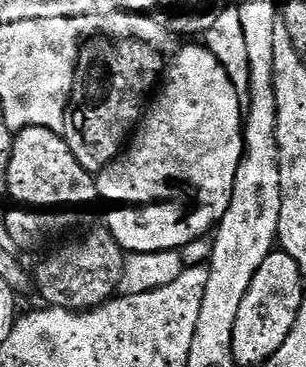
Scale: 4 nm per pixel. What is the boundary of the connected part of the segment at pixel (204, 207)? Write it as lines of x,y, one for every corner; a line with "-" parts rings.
204,43
186,44
189,45
179,49
170,64
168,61
167,71
139,125
139,135
96,177
98,197
109,204
117,204
117,208
109,212
107,227
126,253
183,249
220,222
231,202
235,174
245,153
243,96

